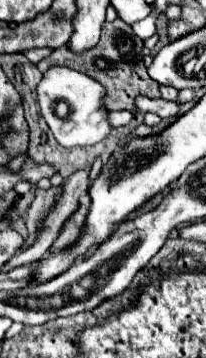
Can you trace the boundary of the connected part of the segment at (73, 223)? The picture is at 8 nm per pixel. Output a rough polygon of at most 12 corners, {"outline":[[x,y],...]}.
{"outline":[[87,209],[77,211],[63,223],[51,249],[69,247],[77,241]]}

